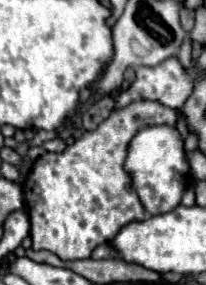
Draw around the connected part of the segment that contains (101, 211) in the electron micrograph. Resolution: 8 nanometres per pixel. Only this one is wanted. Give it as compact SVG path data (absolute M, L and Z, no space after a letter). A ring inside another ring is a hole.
M134 101L122 109L114 109L108 119L104 119L96 129L82 133L72 145L68 145L62 153L44 153L38 157L22 183L24 193L24 209L30 217L30 237L32 249L46 249L58 255L62 261L88 259L100 243L110 243L122 227L134 221L144 221L146 213L138 195L130 185L130 177L124 173L122 165L126 159L126 149L134 133L146 125L174 125L176 111L156 103L156 101Z

